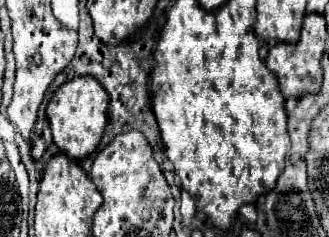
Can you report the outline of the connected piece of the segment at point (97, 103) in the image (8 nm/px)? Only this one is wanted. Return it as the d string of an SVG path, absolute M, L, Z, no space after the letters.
M74 76L54 92L52 100L48 102L46 116L54 136L54 144L62 154L72 160L84 160L96 150L108 122L108 102L108 92L92 76Z

